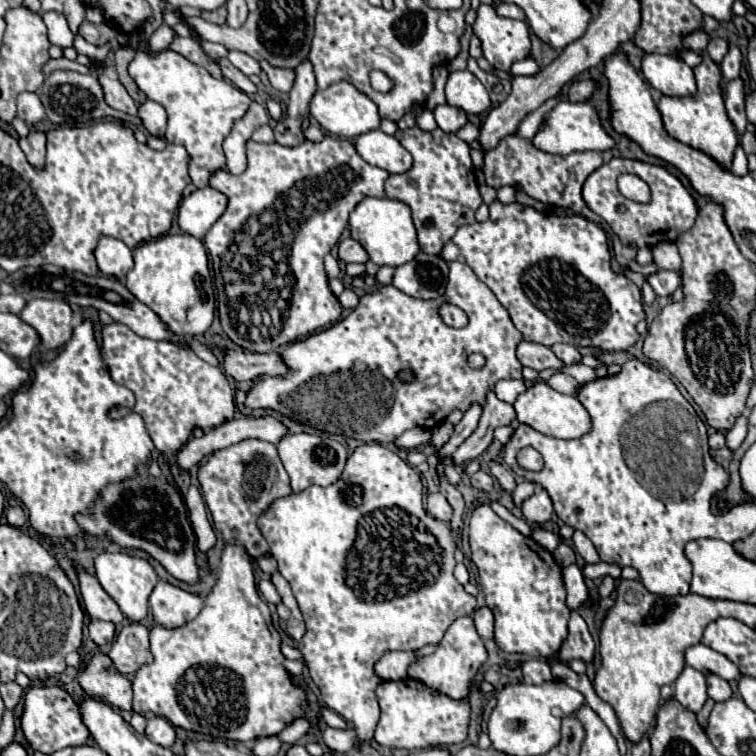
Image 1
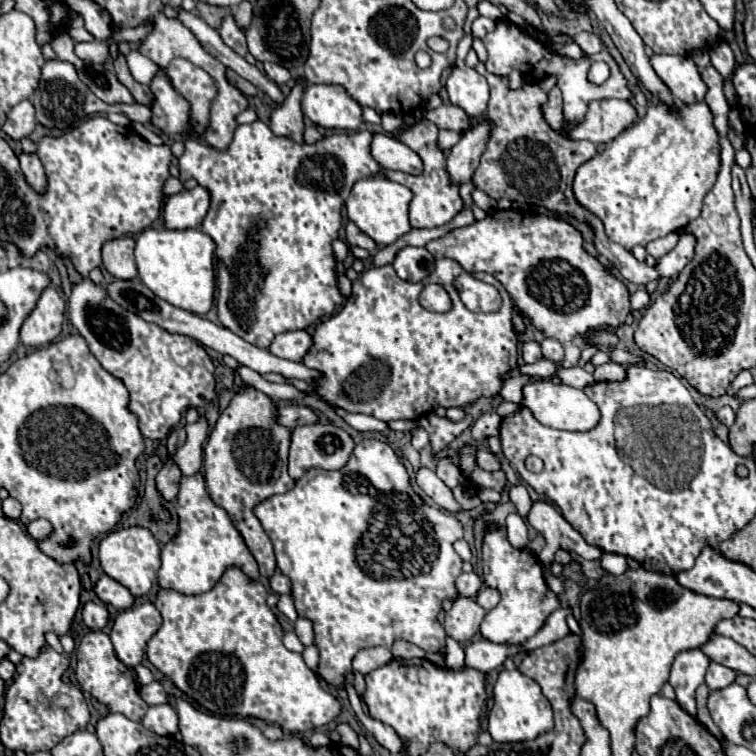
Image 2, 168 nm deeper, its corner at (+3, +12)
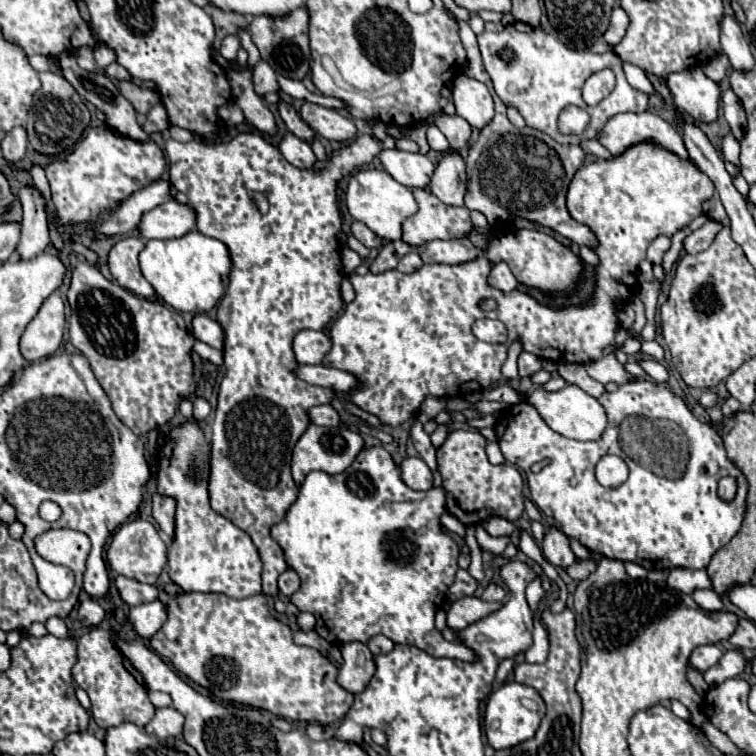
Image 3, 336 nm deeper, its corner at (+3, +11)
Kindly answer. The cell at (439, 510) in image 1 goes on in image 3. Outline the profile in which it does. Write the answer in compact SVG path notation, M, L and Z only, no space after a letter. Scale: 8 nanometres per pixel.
M405 457L399 463L399 473L403 483L415 491L427 491L433 487L433 473L419 457Z

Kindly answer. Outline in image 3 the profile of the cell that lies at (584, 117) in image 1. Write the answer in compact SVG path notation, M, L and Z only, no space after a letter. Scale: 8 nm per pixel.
M649 111L621 113L611 117L607 125L599 131L597 141L605 145L613 155L625 153L631 145L651 141L661 149L671 149L675 155L689 159L689 153L683 145L683 137L679 137L679 131Z

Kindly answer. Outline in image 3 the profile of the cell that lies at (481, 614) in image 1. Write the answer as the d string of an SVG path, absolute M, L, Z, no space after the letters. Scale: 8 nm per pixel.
M489 583L483 591L483 599L485 601L503 601L505 599L505 591L501 585L495 585L495 583Z

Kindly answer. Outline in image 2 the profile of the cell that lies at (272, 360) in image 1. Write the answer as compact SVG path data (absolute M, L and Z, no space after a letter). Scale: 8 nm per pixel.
M295 330L295 332L283 332L283 334L275 336L267 350L273 356L301 362L303 354L309 350L309 346L311 346L311 334L307 330Z

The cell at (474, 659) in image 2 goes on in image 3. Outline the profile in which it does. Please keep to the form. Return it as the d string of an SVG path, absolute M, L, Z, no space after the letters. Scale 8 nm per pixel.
M371 447L371 449L363 449L357 459L353 461L351 467L347 467L343 473L339 475L327 475L323 471L311 471L303 485L299 487L299 497L297 501L291 505L291 509L287 511L285 519L281 523L277 523L273 529L271 529L271 537L281 545L283 553L285 553L285 559L287 559L287 565L291 569L295 569L301 577L301 589L291 597L291 601L299 607L299 611L309 611L313 613L315 617L319 617L317 625L315 625L315 631L327 639L329 643L333 645L343 645L343 643L349 643L349 641L361 641L361 643L367 643L373 635L381 633L385 637L389 637L391 641L395 643L403 643L403 645L413 645L413 647L419 647L423 651L427 651L429 655L433 657L451 657L451 659L461 659L461 661L475 661L475 655L473 651L467 648L465 645L459 645L459 643L449 643L441 637L441 633L437 631L435 627L435 611L441 607L443 599L447 597L447 591L449 587L453 585L455 581L455 573L459 569L457 565L457 557L459 557L459 549L455 545L455 541L449 537L449 535L443 535L441 533L441 525L439 525L439 517L445 513L445 491L443 487L437 487L437 489L431 489L431 491L413 491L409 489L401 477L399 477L399 469L397 465L393 463L391 455L383 449L383 447Z

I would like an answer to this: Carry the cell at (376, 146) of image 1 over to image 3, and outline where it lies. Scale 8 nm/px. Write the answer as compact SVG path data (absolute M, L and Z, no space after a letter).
M387 149L379 155L385 171L409 189L427 189L435 171L435 165L427 155L405 153L397 149Z

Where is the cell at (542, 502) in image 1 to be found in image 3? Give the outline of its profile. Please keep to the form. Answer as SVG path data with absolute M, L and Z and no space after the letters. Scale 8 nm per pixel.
M547 527L547 535L543 541L543 555L551 565L557 565L563 569L575 563L575 553L569 547L567 535L563 535L555 527Z

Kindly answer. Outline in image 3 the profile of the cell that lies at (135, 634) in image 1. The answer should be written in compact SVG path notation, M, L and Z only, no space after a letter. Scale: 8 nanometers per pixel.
M159 599L131 607L129 621L141 637L153 637L167 619L167 605Z

